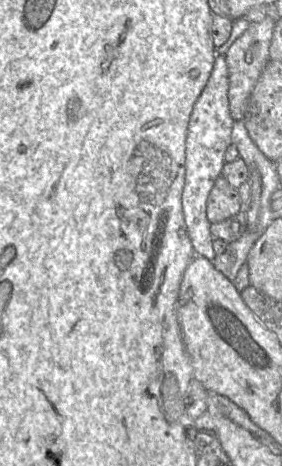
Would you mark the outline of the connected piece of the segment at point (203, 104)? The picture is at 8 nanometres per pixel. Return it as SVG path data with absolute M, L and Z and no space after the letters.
M217 55L207 84L193 106L186 137L183 216L195 256L204 257L209 261L212 261L216 254L212 246L214 238L210 232L211 224L206 214L207 199L216 179L221 175L225 164L224 154L232 143L231 134L235 122L229 110L228 89L226 59L224 55Z

